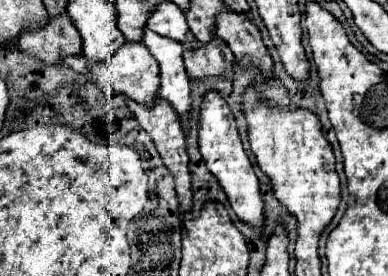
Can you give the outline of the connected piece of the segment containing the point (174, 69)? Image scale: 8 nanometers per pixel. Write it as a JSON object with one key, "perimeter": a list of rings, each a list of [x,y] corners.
{"perimeter":[[[145,28],[143,44],[155,56],[161,66],[161,90],[159,96],[167,100],[175,112],[179,112],[179,120],[183,130],[189,130],[189,114],[191,114],[191,84],[183,66],[183,44],[161,38],[159,34]]]}

